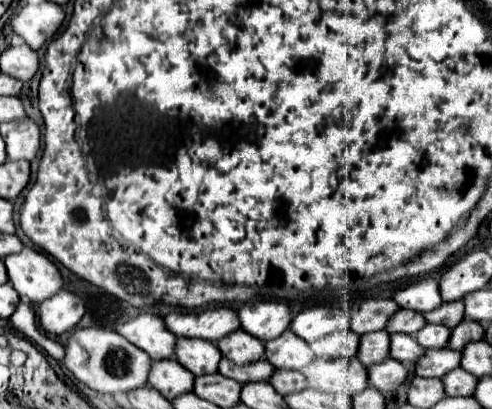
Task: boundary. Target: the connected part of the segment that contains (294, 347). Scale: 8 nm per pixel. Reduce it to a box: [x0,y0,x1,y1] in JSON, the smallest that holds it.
[264,329,314,369]

